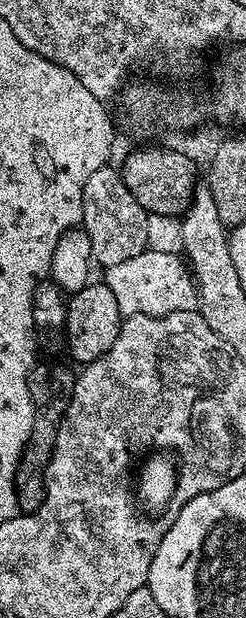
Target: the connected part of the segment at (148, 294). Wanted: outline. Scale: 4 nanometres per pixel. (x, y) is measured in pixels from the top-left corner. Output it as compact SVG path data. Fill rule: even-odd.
M146 250L127 262L111 266L105 273L104 283L116 295L117 306L124 317L136 314L163 317L176 311L197 310L197 288L178 255Z

